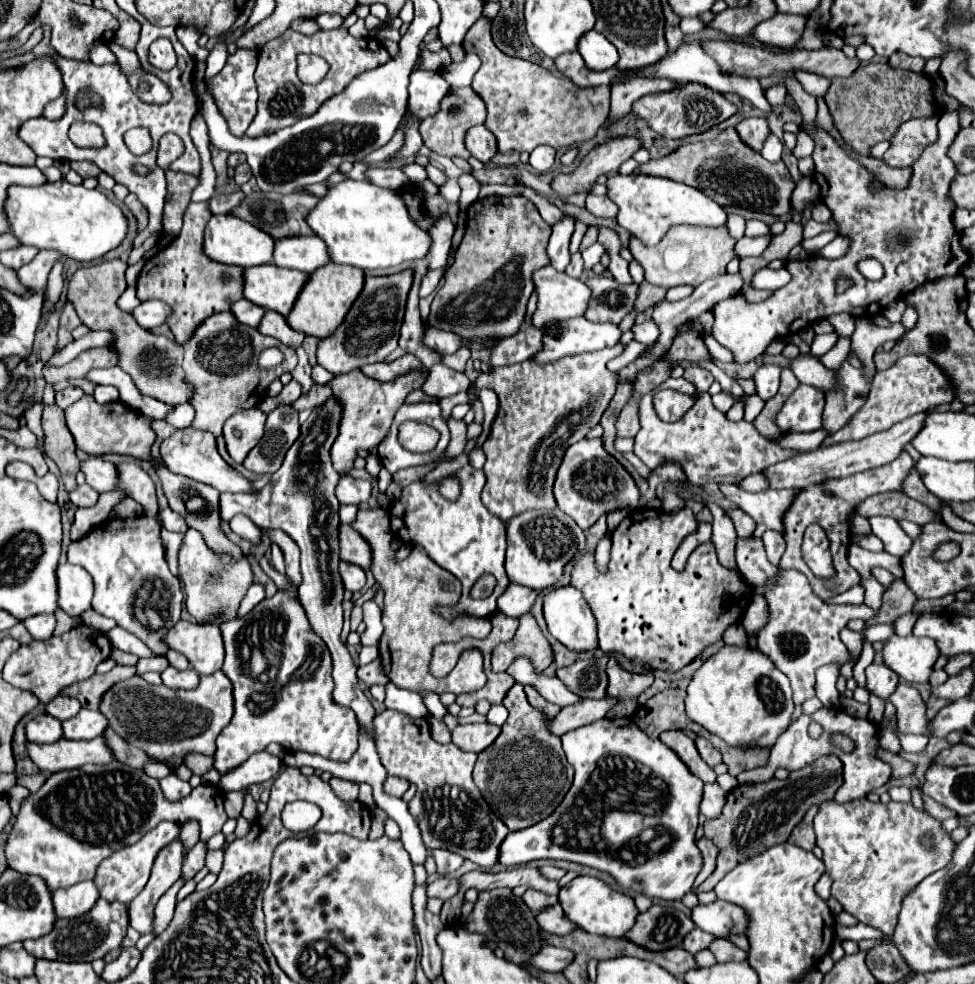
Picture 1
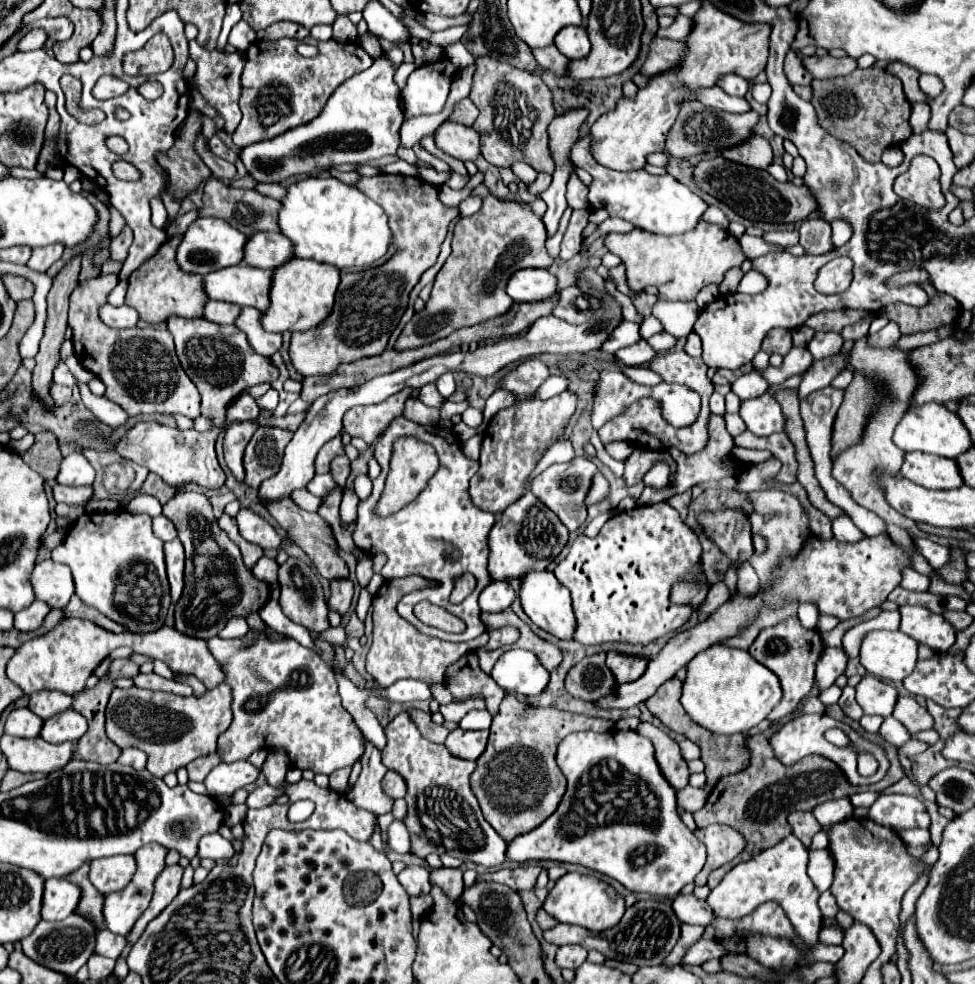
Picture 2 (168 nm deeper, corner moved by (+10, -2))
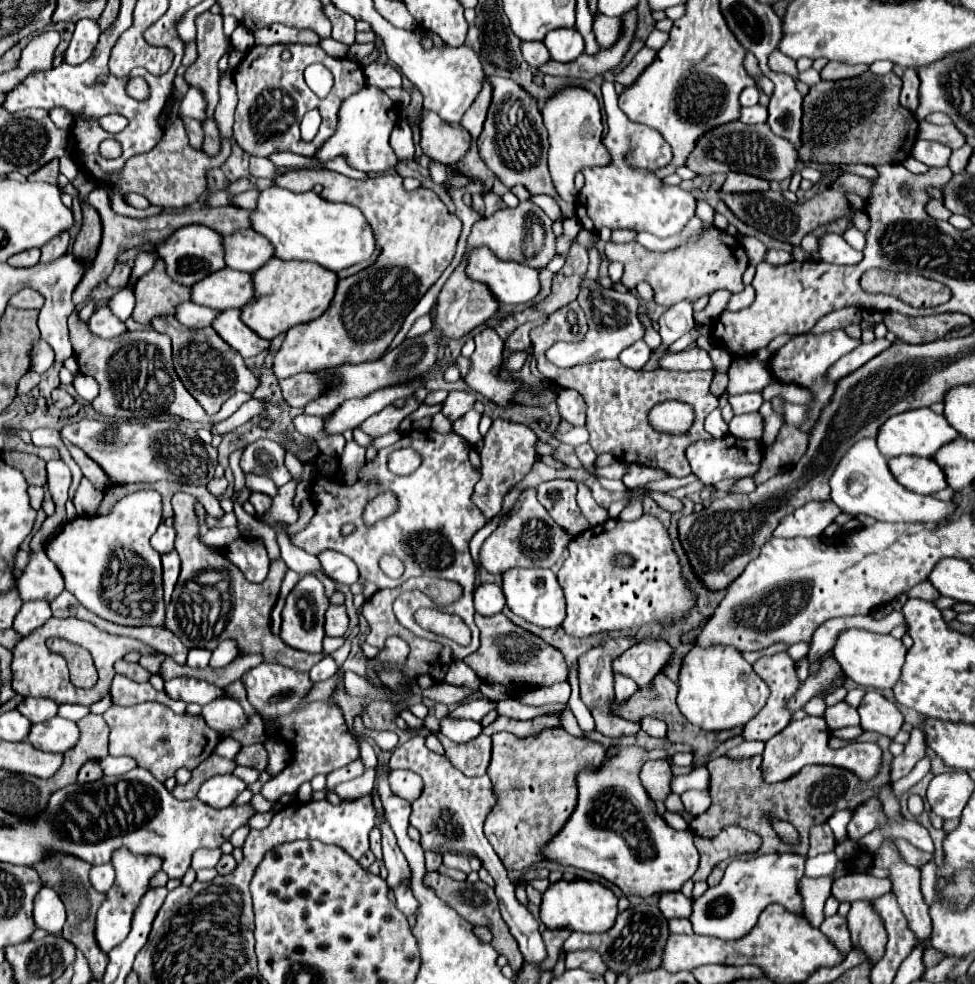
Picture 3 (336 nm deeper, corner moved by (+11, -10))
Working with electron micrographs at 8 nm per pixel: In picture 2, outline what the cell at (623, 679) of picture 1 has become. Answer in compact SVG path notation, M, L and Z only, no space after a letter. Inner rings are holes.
M608 652L606 664L608 664L610 670L614 672L616 684L624 684L624 682L634 682L634 680L638 680L638 678L646 672L646 664L648 664L648 662L646 662L644 658L632 658L632 656Z

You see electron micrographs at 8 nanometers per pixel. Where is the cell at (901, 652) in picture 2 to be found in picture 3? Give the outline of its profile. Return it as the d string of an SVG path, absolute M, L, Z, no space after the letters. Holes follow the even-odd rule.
M847 628L837 636L831 654L839 662L845 678L853 680L855 684L865 688L893 688L901 676L901 666L905 662L907 648L891 634L875 634L869 630Z

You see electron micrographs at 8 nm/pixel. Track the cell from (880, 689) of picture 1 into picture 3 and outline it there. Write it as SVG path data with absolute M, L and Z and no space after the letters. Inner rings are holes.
M867 692L861 706L857 708L861 716L861 728L893 738L903 724L903 716L893 702L883 698L879 692Z

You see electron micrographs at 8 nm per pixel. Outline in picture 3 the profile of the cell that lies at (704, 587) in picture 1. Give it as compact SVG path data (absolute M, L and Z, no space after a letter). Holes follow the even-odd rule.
M643 514L639 520L633 520L633 522L609 518L607 522L593 526L585 530L583 534L575 536L569 542L569 556L563 562L561 570L557 572L559 584L565 592L565 604L567 604L567 616L561 628L575 638L585 638L597 632L641 628L653 620L671 622L675 618L681 618L683 616L683 580L679 578L681 576L679 562L669 540L671 538L667 534L667 528L651 514ZM615 554L629 554L635 560L633 568L627 568L627 570L613 568Z

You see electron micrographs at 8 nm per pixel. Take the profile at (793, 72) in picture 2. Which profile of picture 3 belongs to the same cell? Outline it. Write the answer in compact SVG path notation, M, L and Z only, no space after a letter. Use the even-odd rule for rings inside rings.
M775 50L775 52L769 56L769 66L771 66L771 70L775 70L775 72L785 72L785 74L795 76L795 78L797 78L797 74L799 74L795 62L789 60L789 56L781 54L779 50Z

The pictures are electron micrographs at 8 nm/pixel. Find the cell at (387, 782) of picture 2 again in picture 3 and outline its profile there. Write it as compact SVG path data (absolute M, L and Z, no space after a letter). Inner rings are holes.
M393 770L389 774L389 786L397 796L409 802L417 800L417 794L421 794L421 778L409 770Z

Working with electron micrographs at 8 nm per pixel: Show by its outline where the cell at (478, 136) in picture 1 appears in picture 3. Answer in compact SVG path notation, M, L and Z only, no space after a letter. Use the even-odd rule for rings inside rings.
M425 108L421 112L419 130L421 130L419 144L423 152L441 164L447 166L457 164L469 150L471 136L469 132L465 132L465 128L461 128L459 124L453 126L449 122L443 122L437 114L425 112Z

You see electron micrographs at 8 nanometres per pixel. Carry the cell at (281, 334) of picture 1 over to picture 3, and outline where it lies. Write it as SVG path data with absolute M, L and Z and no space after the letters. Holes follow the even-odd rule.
M231 308L231 310L223 310L217 320L213 320L211 328L229 344L233 346L233 350L237 350L243 358L251 358L257 356L259 352L269 348L269 342L259 338L251 328L247 328L241 318L239 318L239 310Z

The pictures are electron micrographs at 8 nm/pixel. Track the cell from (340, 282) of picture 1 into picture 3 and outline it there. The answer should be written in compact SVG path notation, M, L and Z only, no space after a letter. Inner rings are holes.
M279 258L263 264L259 272L253 272L255 298L241 308L241 320L265 340L273 340L277 334L287 332L295 324L307 324L321 316L333 300L337 274L321 268L313 262L283 262Z

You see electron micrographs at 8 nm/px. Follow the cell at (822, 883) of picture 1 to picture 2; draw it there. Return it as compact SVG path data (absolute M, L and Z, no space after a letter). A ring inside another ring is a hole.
M826 848L810 852L808 876L814 882L814 886L818 888L818 892L826 892L830 888L832 878L834 878L832 872L834 872L834 860Z

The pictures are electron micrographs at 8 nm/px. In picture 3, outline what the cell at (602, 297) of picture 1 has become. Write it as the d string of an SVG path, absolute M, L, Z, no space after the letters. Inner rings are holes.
M571 302L557 312L553 312L545 324L533 328L531 342L535 344L535 358L539 372L549 378L559 388L573 388L577 390L585 404L587 404L587 430L591 434L591 446L595 454L609 452L621 462L637 462L645 464L655 470L663 470L667 476L673 478L685 478L691 474L689 462L685 458L685 448L693 440L709 438L709 434L703 430L703 422L709 412L717 408L717 396L709 392L709 384L713 378L713 372L679 372L679 370L667 370L657 368L653 372L647 370L631 370L625 368L618 359L597 360L573 368L557 368L545 358L545 352L555 342L575 342L579 340L579 326L585 326L585 320L579 316L579 304ZM665 400L677 400L685 402L695 410L695 420L691 428L685 434L667 434L655 430L647 416L649 410Z

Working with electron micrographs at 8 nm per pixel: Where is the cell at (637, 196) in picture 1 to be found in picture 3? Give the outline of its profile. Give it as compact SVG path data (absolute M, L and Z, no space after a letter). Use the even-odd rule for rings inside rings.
M603 82L603 102L607 112L609 130L603 136L603 144L613 156L613 164L605 168L585 168L585 186L577 198L577 218L589 232L601 228L627 228L637 232L649 232L657 238L669 238L679 234L689 218L695 214L695 198L691 192L679 186L663 184L653 170L666 166L672 159L669 144L657 130L631 122L617 106L617 92L613 82Z

